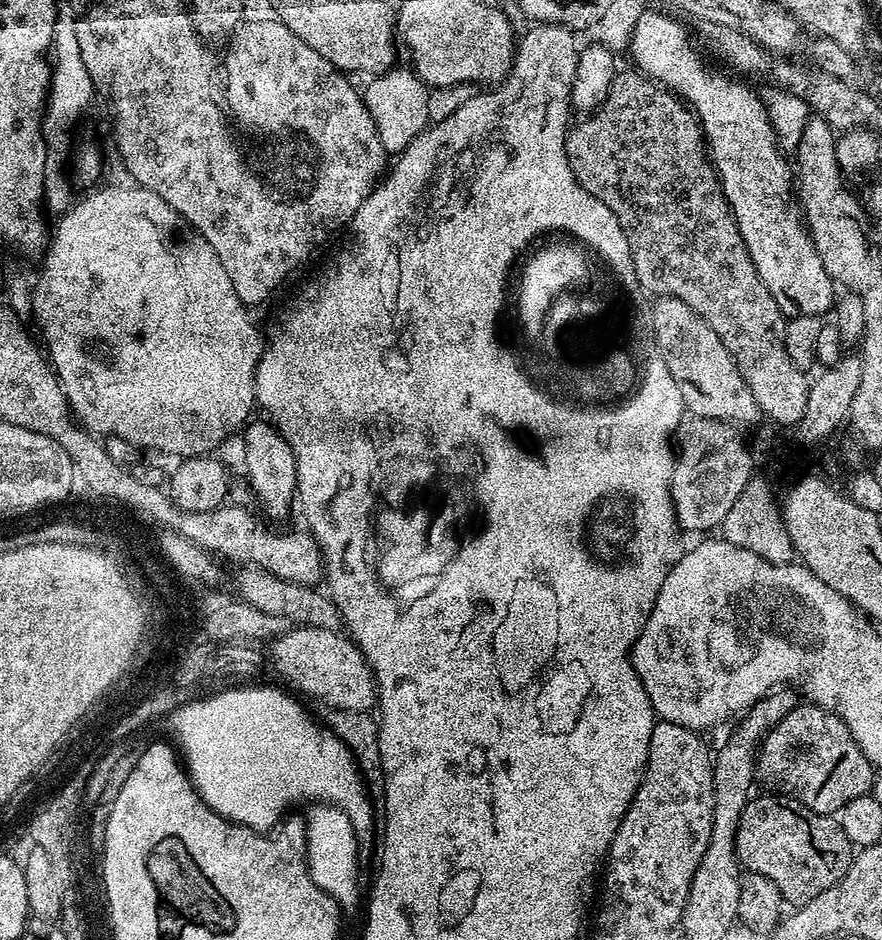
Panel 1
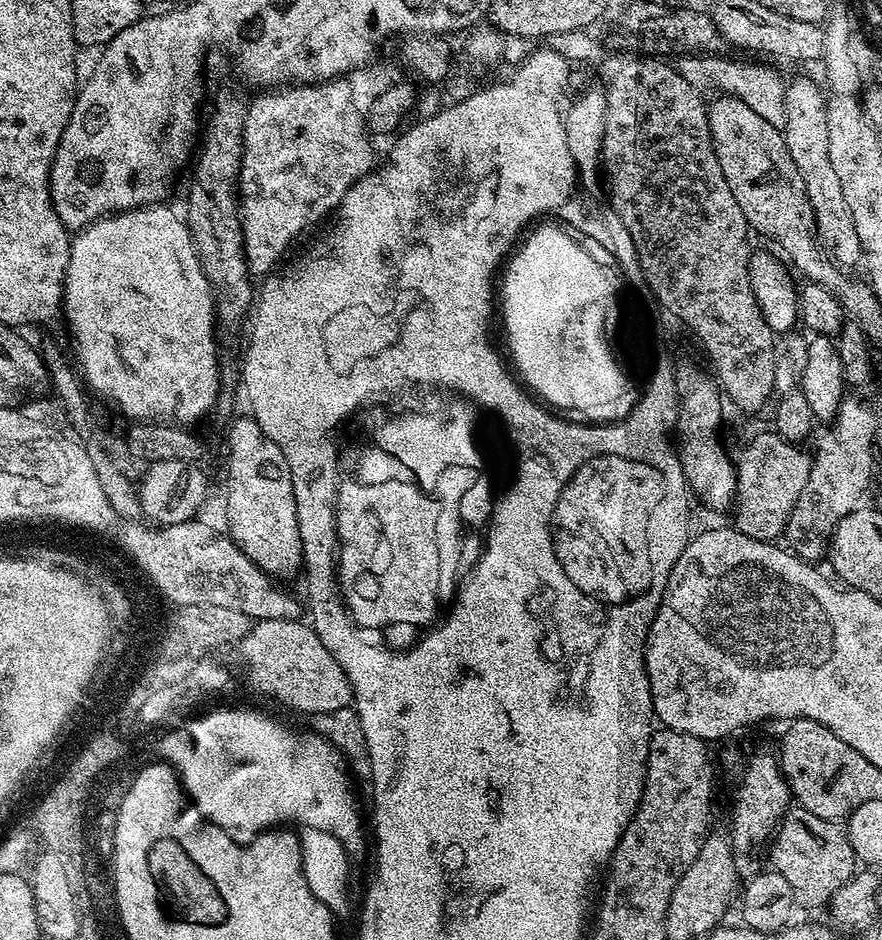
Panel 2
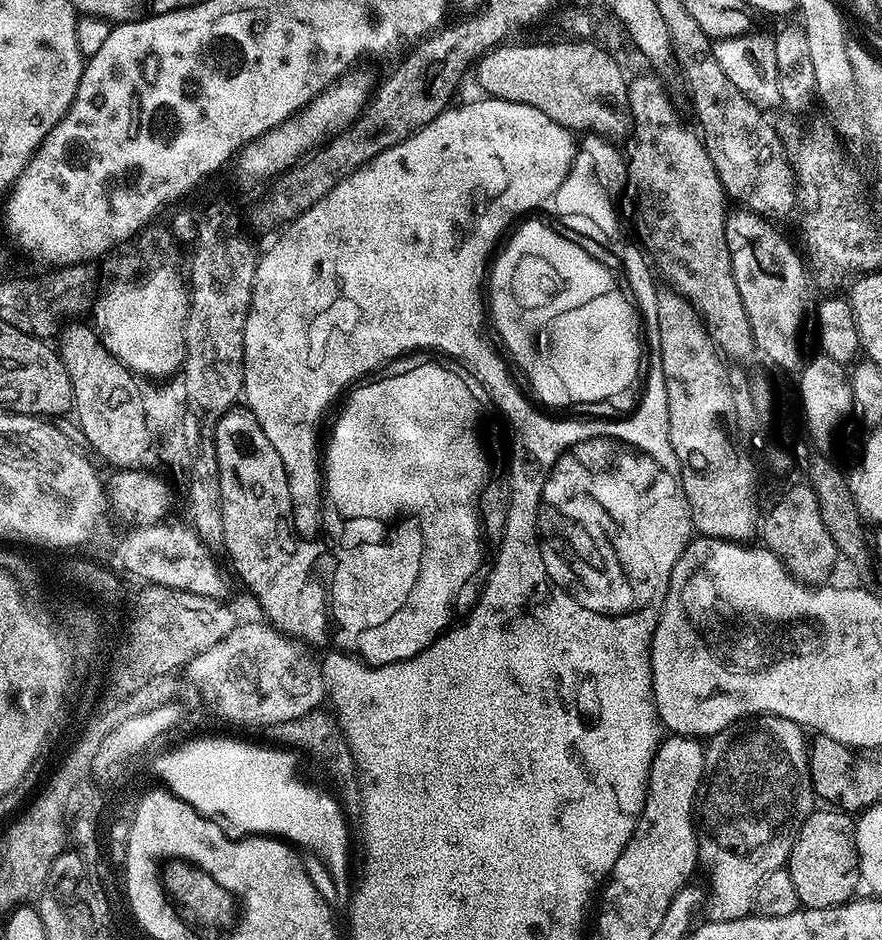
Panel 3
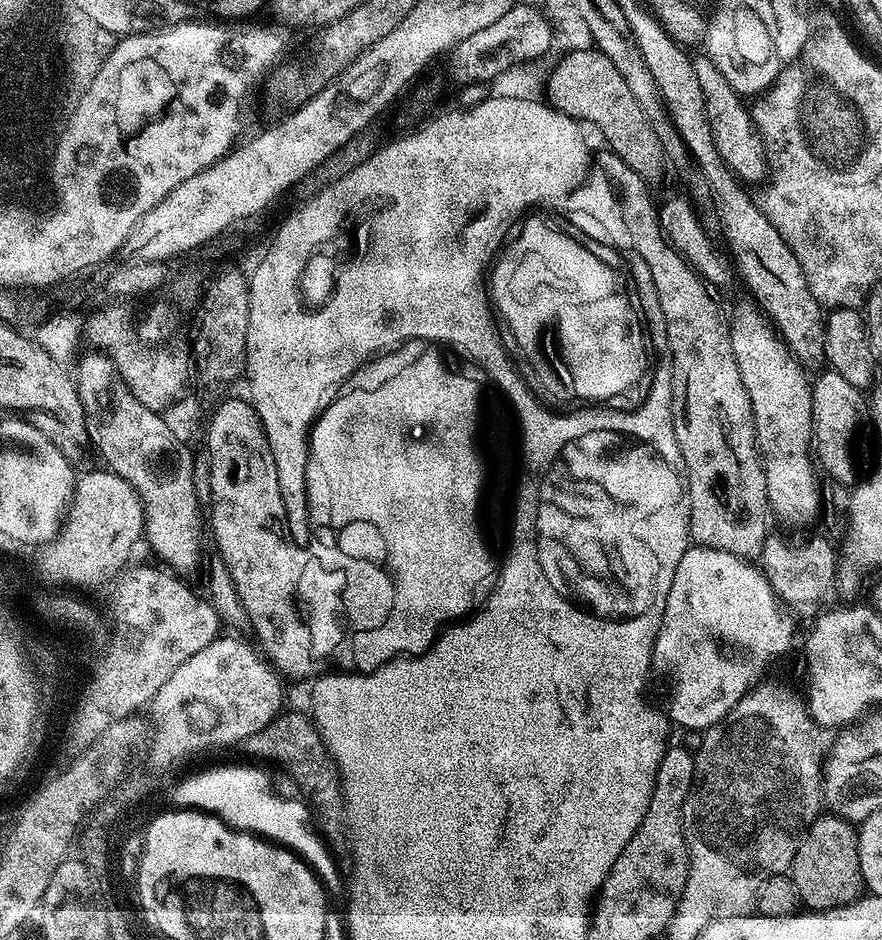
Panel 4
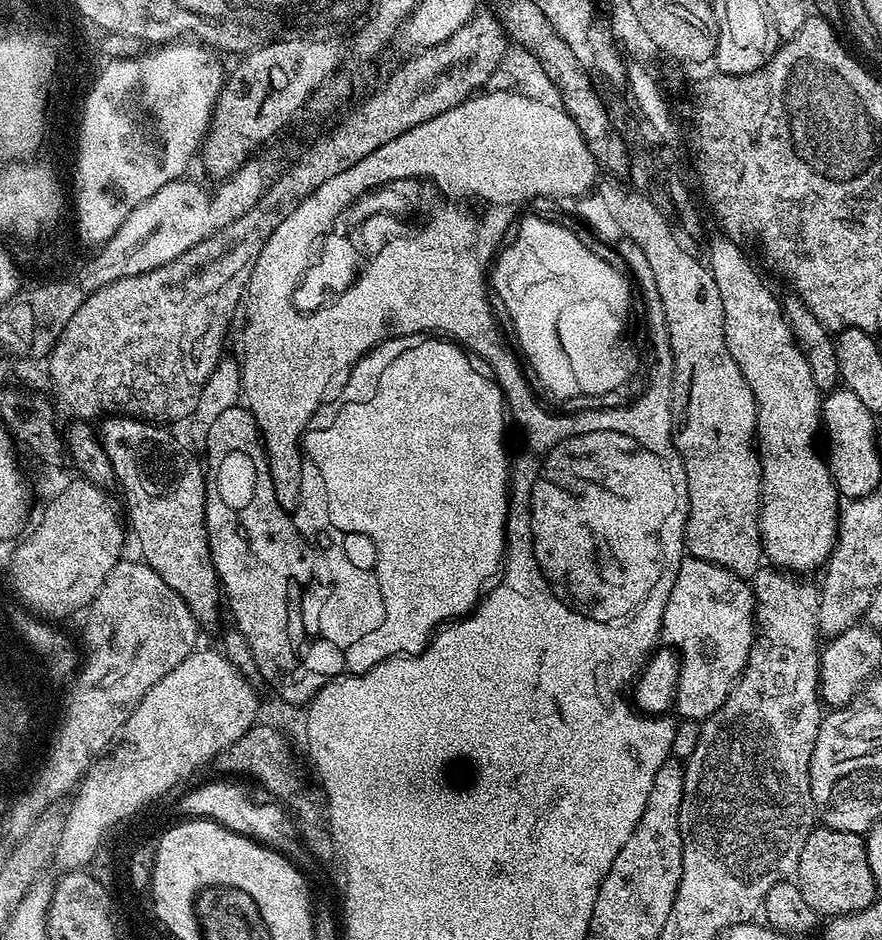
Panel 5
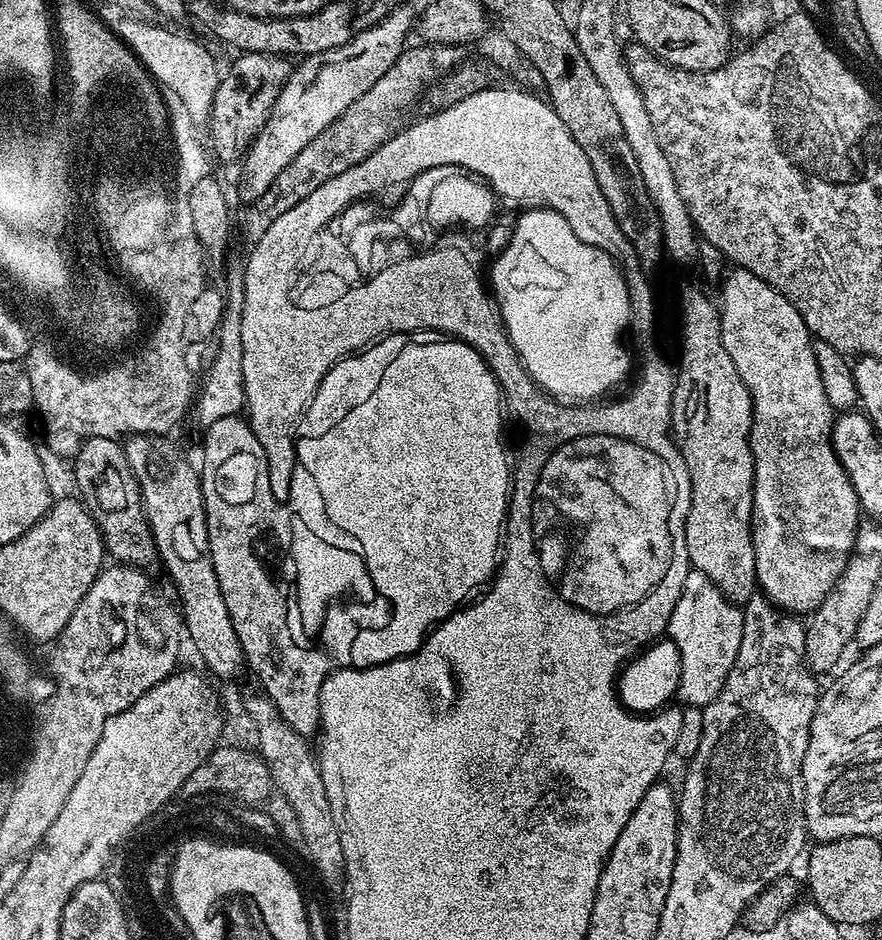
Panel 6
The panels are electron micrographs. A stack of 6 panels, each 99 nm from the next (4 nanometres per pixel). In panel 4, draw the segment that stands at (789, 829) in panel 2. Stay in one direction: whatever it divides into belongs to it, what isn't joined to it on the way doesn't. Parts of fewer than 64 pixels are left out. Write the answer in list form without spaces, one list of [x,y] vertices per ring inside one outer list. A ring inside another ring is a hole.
[[[821,814],[808,827],[800,841],[798,850],[792,859],[790,875],[792,885],[796,888],[799,903],[805,909],[824,912],[828,908],[840,908],[843,904],[851,904],[862,892],[860,878],[860,859],[858,858],[858,842],[860,841],[857,829],[842,816],[835,814]]]

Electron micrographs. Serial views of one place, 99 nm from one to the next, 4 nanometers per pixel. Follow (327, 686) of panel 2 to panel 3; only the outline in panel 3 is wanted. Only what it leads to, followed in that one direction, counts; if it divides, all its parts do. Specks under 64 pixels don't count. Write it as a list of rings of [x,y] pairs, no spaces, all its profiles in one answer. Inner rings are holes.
[[[252,620],[249,624],[244,622],[237,623],[234,630],[230,630],[230,634],[226,634],[226,638],[222,638],[222,642],[216,643],[214,646],[210,646],[209,651],[204,652],[204,656],[199,656],[196,659],[196,664],[190,665],[190,672],[188,677],[195,678],[196,680],[204,680],[204,690],[201,693],[203,702],[208,703],[211,711],[215,712],[220,708],[216,716],[224,712],[224,716],[232,716],[232,720],[244,720],[244,724],[261,724],[265,730],[271,729],[274,724],[281,724],[282,722],[290,722],[294,718],[302,718],[302,714],[307,712],[317,711],[321,707],[320,704],[325,703],[326,700],[326,685],[324,682],[324,675],[320,669],[320,660],[317,657],[312,657],[313,649],[309,645],[305,644],[303,640],[297,640],[283,632],[279,628],[273,628],[271,624],[267,622],[261,622]]]

